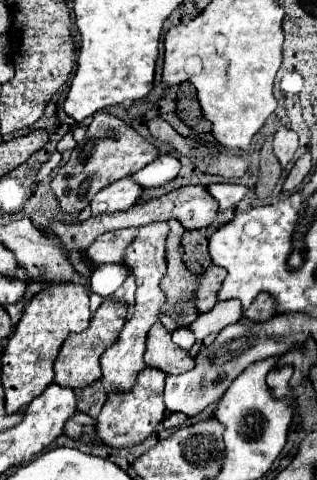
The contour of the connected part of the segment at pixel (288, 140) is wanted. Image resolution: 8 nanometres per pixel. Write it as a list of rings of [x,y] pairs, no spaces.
[[[279,127],[279,131],[275,133],[275,139],[273,139],[273,151],[275,155],[279,157],[281,161],[281,167],[287,167],[287,163],[293,159],[295,151],[299,147],[299,141],[297,141],[297,133],[291,131],[289,127]]]

